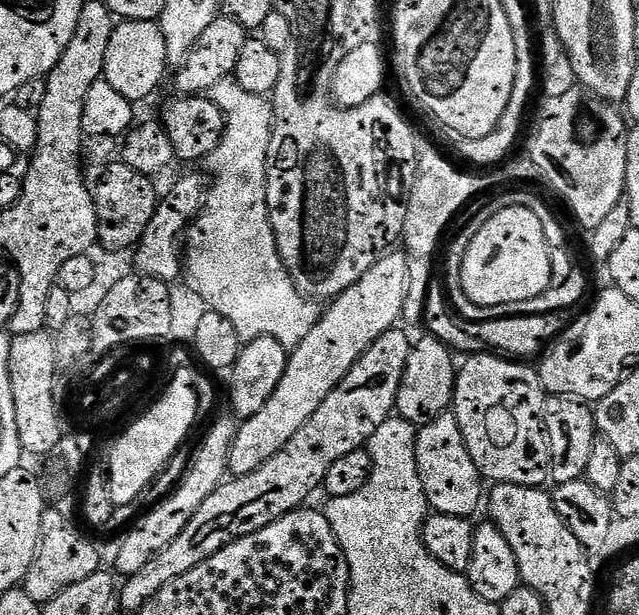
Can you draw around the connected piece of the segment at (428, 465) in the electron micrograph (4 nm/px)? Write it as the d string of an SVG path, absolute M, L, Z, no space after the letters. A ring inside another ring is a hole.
M444 413L417 429L415 459L423 492L435 513L463 518L475 515L484 498L480 486L482 475L465 446L455 413Z

